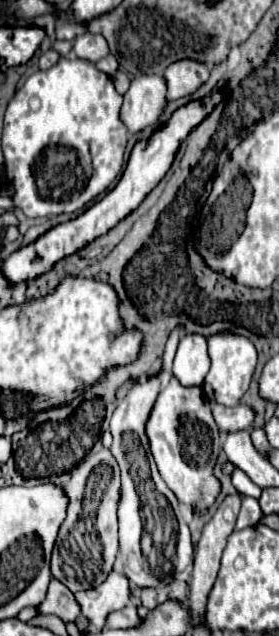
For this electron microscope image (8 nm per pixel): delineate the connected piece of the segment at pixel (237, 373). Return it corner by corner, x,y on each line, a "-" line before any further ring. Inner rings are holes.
222,330
214,336
208,338
208,352
210,352
210,372
204,380
204,396
208,402
218,402
224,406
236,406
240,402
240,398
244,396
244,392
250,386
254,368
256,368
256,348
254,344
240,334
234,334
230,330

